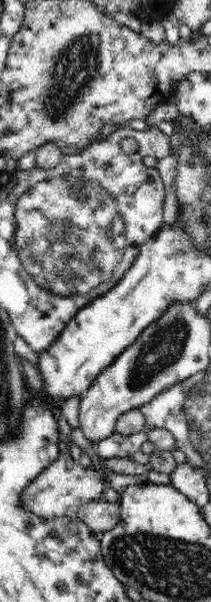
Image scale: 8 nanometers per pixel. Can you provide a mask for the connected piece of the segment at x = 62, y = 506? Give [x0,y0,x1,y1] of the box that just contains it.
[20,437,106,520]

